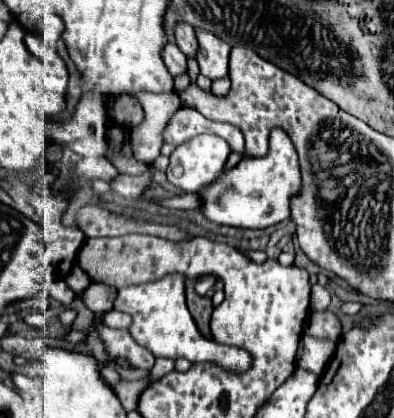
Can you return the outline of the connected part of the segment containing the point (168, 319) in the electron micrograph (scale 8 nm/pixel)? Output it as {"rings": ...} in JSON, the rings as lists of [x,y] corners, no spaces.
{"rings":[[[166,275],[164,279],[138,285],[138,287],[126,287],[118,291],[118,297],[114,301],[114,309],[130,313],[132,337],[146,349],[150,349],[156,357],[170,357],[170,359],[188,359],[192,363],[214,363],[234,373],[244,373],[252,365],[250,355],[244,353],[244,349],[232,347],[232,345],[220,345],[214,339],[206,339],[200,329],[196,327],[184,297],[184,277],[182,275]]]}

